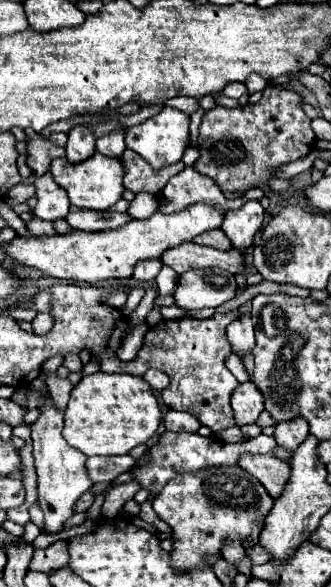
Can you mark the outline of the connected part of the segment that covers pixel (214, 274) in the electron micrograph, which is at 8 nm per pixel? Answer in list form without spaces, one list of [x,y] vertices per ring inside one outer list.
[[[204,268],[180,274],[172,296],[176,300],[176,306],[184,310],[216,308],[234,298],[236,288],[238,284],[232,274],[218,268]]]

